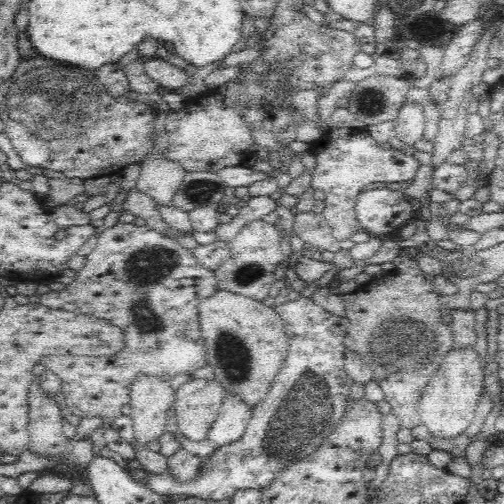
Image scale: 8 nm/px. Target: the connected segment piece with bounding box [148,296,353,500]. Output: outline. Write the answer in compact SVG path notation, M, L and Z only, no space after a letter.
M304 296L299 301L291 302L288 300L287 304L274 307L274 309L283 320L287 336L287 355L265 397L260 403L255 404L252 418L244 434L238 440L217 448L210 454L211 459L204 457L202 474L196 482L177 484L166 471L165 475L150 474L148 488L163 496L166 494L188 494L206 500L231 499L238 490L248 488L259 491L266 490L278 480L278 476L284 470L288 470L296 462L308 459L308 456L312 456L316 450L320 450L324 446L324 442L330 438L330 434L338 428L338 424L342 422L342 418L346 414L346 408L350 402L350 390L353 386L344 364L344 352L347 350L345 340L350 326L349 320L330 316L323 308L314 304L312 299Z

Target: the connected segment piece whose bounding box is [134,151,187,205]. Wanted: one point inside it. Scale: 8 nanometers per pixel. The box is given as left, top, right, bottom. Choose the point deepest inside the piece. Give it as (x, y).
(159, 179)

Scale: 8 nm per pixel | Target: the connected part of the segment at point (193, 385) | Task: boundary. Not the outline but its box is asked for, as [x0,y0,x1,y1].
[172,380,225,442]

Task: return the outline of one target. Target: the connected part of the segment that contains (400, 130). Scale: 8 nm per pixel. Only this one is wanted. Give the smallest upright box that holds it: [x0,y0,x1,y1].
[395,100,425,147]

